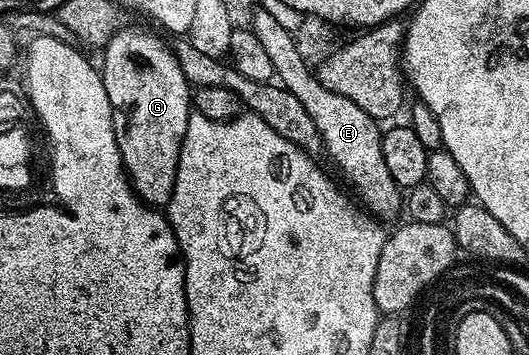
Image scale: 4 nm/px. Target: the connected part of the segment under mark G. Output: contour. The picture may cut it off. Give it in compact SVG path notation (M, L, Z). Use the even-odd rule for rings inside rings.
M123 26L106 43L101 52L100 74L108 101L114 106L114 132L116 145L120 149L122 164L130 176L130 186L143 203L162 209L172 197L176 185L176 169L180 161L180 145L188 129L188 117L192 113L192 84L186 80L173 50L158 35L141 31L138 27Z

